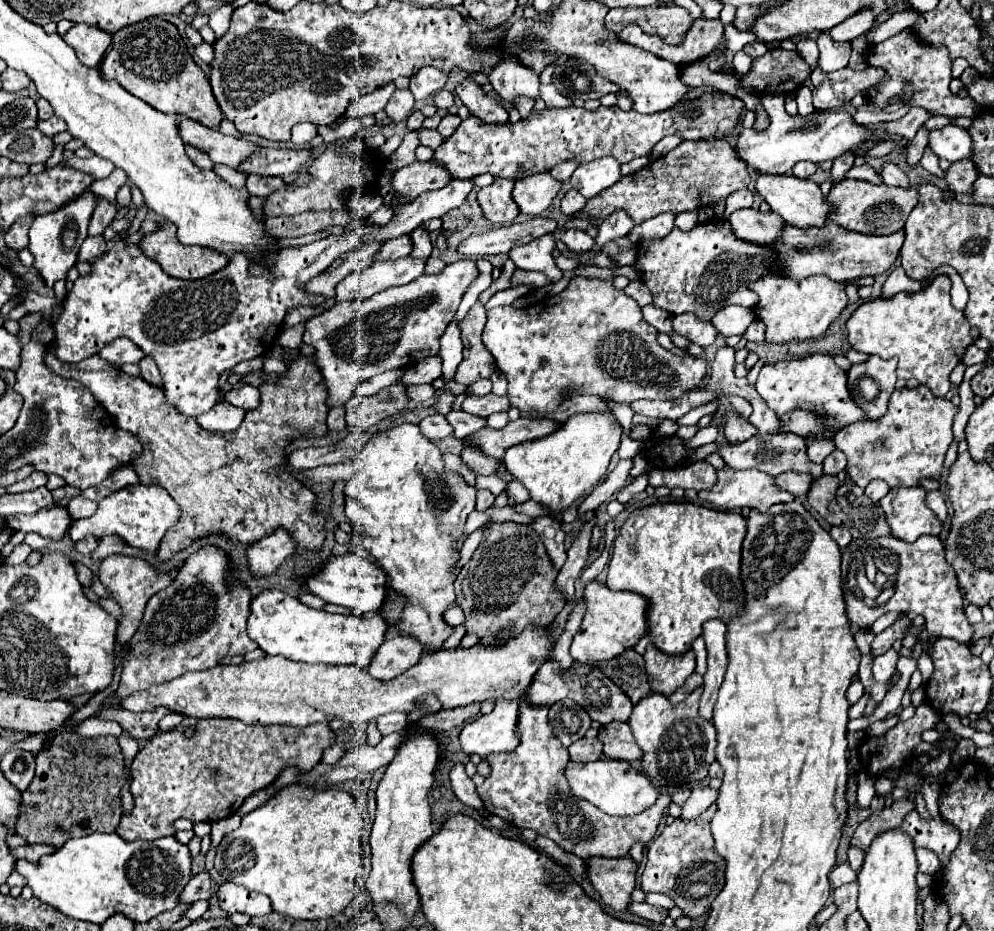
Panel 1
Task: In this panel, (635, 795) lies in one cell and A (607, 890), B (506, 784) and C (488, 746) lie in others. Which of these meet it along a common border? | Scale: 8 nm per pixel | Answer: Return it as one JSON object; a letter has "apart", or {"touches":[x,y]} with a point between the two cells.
{"A":"apart","B":{"touches":[596,805]},"C":"apart"}

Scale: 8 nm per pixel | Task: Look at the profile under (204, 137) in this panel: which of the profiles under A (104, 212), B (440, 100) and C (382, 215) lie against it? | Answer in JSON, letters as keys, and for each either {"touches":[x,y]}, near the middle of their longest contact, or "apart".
{"A":"apart","B":"apart","C":"apart"}

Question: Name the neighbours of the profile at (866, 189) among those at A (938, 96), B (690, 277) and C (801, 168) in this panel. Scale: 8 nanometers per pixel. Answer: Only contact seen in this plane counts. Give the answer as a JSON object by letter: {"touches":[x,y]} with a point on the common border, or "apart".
{"A":"apart","B":{"touches":[861,232]},"C":"apart"}

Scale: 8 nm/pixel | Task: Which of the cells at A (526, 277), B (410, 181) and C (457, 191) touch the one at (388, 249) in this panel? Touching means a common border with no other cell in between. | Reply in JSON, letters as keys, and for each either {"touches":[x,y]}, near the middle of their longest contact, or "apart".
{"A":"apart","B":"apart","C":{"touches":[396,237]}}

